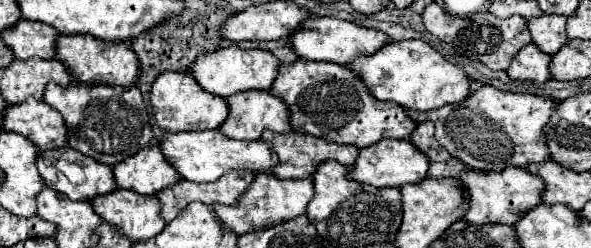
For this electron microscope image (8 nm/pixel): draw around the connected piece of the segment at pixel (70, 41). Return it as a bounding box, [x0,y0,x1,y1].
[56,36,140,88]

